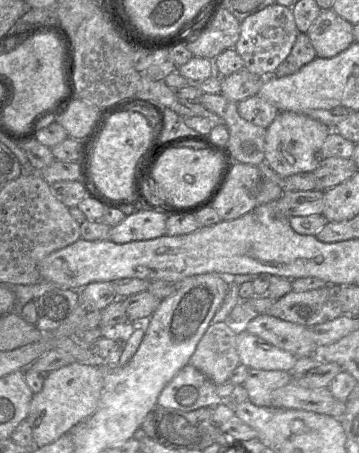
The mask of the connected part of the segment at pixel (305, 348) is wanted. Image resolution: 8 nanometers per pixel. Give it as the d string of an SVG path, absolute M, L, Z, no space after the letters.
M268 314L257 315L246 325L245 331L297 358L312 356L318 348L309 327L283 321Z

